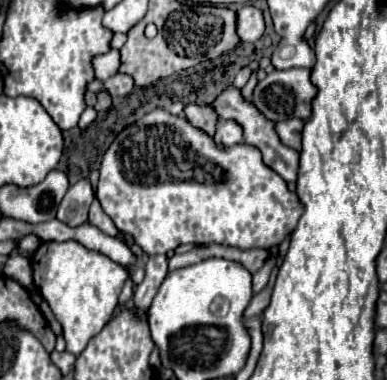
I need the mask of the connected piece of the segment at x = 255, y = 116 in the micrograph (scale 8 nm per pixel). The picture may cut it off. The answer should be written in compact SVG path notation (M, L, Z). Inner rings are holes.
M235 86L225 88L225 90L211 102L211 108L217 112L217 116L219 116L221 120L235 120L235 122L243 128L243 140L245 140L247 144L251 144L251 146L257 146L257 148L261 150L261 154L263 154L263 162L265 162L271 170L275 170L285 182L295 182L295 180L297 180L299 152L295 152L293 148L287 148L287 146L279 140L279 136L277 136L277 132L275 132L275 122L273 122L273 120L267 120L267 118L259 112L259 108L257 108L253 102L245 100L239 88L235 88Z

